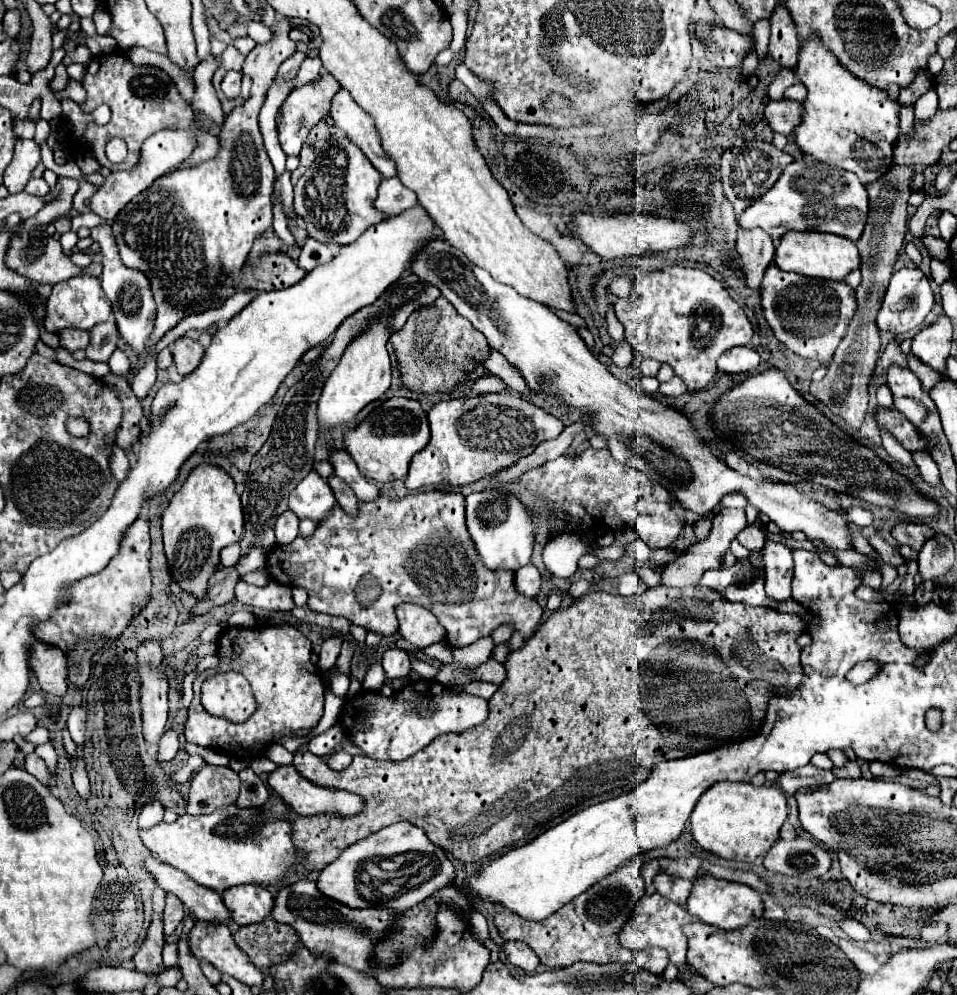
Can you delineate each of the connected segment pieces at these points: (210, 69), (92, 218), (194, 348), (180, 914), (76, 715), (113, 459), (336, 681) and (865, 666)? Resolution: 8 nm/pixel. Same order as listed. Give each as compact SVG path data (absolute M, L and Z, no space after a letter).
M212 55L208 61L204 61L202 65L198 65L198 91L194 95L194 105L198 105L198 109L202 113L206 113L206 117L210 117L212 121L218 121L218 125L222 125L224 121L224 113L220 107L220 101L216 97L216 91L212 87L212 75L218 69L218 59Z
M80 213L78 217L72 217L72 231L76 233L80 227L96 227L100 225L102 219L96 215L96 213Z
M178 337L172 345L172 355L174 355L174 365L178 369L178 373L184 377L186 373L194 371L198 367L198 361L202 359L204 347L190 339L190 337Z
M166 897L164 909L164 935L172 935L184 919L184 907L178 897Z
M76 705L68 713L68 731L76 745L84 743L84 721L86 721L86 709L84 705Z
M116 443L112 445L112 451L110 451L110 471L112 475L120 481L122 477L126 477L126 469L130 467L128 463L128 457L124 453L124 449L120 449Z
M334 673L332 681L330 681L330 691L336 697L346 697L348 687L350 687L350 677L348 675L340 675L340 673Z
M864 661L864 663L858 663L850 673L848 673L848 679L852 683L866 683L872 673L878 671L878 665L874 665L874 661Z

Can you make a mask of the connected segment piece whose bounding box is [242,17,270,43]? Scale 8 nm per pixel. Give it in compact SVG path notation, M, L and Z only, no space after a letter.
M242 19L248 25L248 37L252 37L256 43L266 43L270 39L270 29L264 27L262 23L254 23L250 19Z

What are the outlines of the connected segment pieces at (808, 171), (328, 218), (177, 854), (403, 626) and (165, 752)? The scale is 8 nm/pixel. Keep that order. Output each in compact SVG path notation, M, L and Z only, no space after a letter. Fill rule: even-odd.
M810 157L792 161L776 185L766 191L754 205L750 205L742 217L742 227L760 227L774 241L788 231L822 231L842 235L850 241L858 241L868 215L866 187L850 171L836 173L826 163L818 163Z
M330 141L322 151L316 151L316 159L310 169L294 185L294 209L306 223L306 231L320 243L350 245L370 225L386 221L386 213L374 207L380 173L366 161L362 151L350 141Z
M270 795L270 799L260 807L238 807L238 805L222 805L208 815L182 815L174 823L158 823L148 831L140 831L142 843L164 863L174 865L184 871L198 885L224 893L234 885L274 885L284 879L284 875L298 863L298 849L292 843L292 807L286 805L278 795Z
M402 603L396 607L398 633L416 649L426 649L432 643L442 641L442 627L438 619L422 605Z
M172 727L164 733L164 739L160 741L160 761L170 761L176 757L178 749L180 749L180 733Z

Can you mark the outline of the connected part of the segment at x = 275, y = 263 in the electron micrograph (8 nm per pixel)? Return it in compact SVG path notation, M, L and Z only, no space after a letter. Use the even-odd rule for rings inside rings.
M266 253L264 257L250 257L238 277L230 281L236 289L258 289L276 291L286 289L306 277L306 271L298 267L286 253Z

